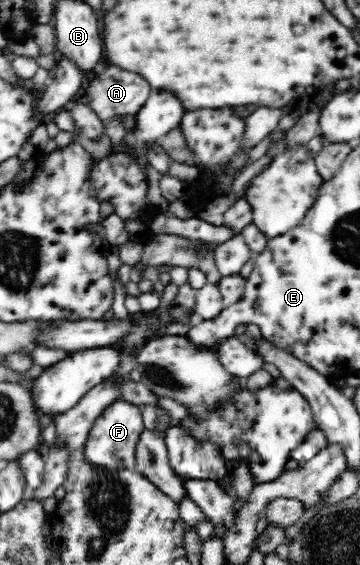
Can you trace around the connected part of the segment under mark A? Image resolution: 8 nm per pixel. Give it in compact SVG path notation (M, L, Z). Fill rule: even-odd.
M112 65L94 77L87 94L90 107L107 123L111 116L136 115L147 102L151 86L139 74Z

